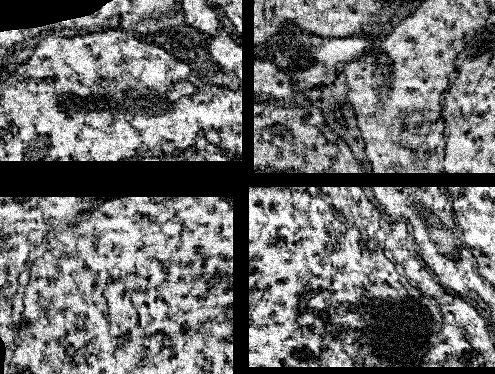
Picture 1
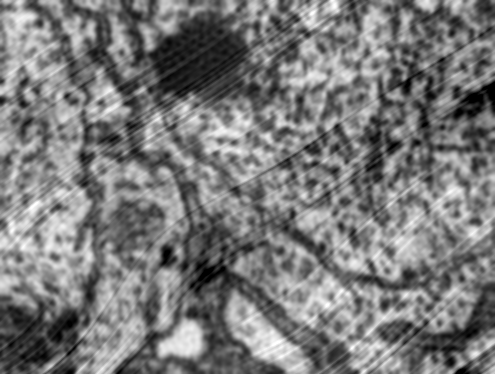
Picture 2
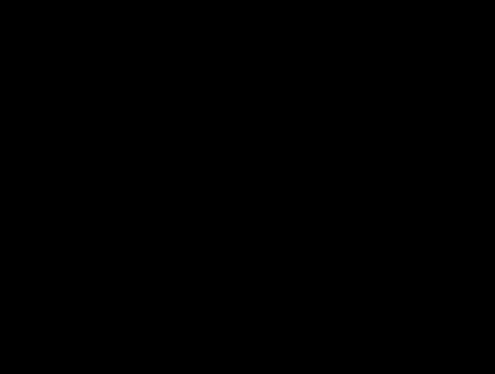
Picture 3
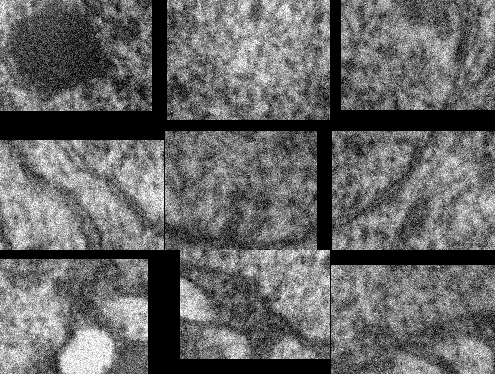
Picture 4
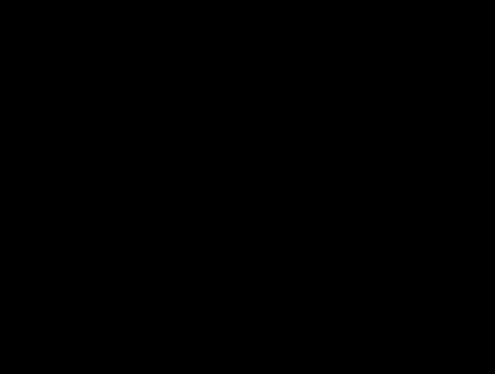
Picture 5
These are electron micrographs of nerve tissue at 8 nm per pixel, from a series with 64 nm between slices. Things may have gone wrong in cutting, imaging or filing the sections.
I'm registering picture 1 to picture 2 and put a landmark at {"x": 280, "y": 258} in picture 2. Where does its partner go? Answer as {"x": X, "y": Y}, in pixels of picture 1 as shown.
{"x": 272, "y": 145}

